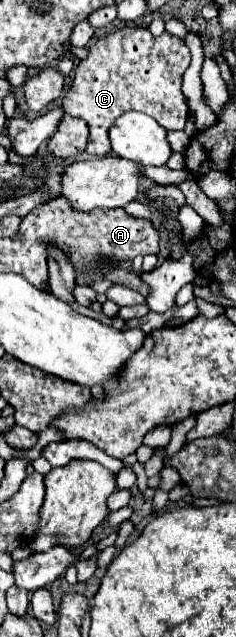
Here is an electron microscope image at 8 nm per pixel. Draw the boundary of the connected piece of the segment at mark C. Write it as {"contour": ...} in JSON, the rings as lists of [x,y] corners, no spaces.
{"contour":[[[126,25],[106,37],[100,37],[86,59],[74,71],[74,81],[64,95],[64,111],[88,123],[90,139],[86,153],[104,157],[110,151],[108,129],[126,111],[144,111],[154,117],[168,131],[184,129],[190,115],[188,103],[180,91],[182,73],[190,65],[190,49],[186,43],[170,33],[154,37],[140,25]]]}

